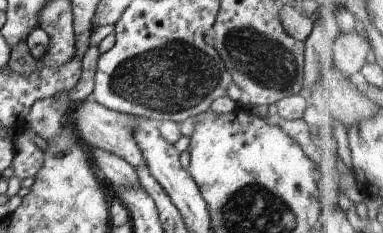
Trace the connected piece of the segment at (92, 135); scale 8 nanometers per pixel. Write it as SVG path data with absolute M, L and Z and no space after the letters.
M89 98L82 101L82 104L78 104L78 108L72 112L71 121L76 126L80 138L86 146L106 150L106 152L122 158L130 166L138 168L138 166L148 166L142 152L140 152L140 148L138 148L138 144L136 144L136 140L134 140L134 134L132 134L138 120L140 120L140 117L137 115L109 110Z

